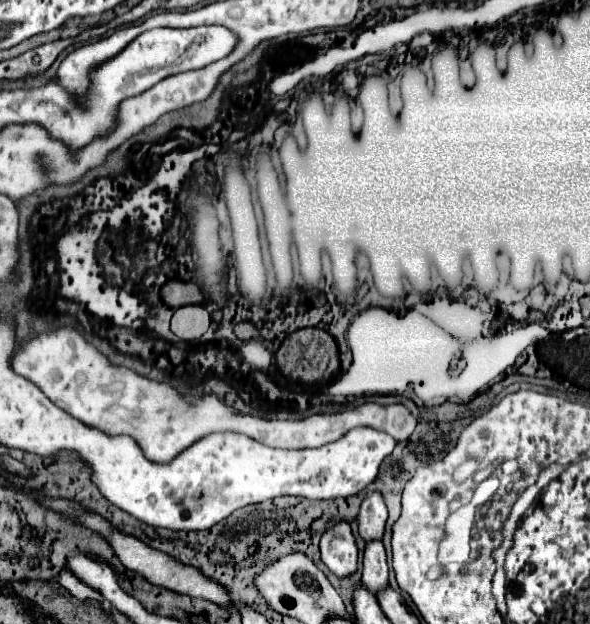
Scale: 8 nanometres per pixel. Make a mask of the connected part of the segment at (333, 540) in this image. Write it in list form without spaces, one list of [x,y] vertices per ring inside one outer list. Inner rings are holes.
[[[339,522],[323,534],[321,560],[337,578],[357,572],[357,546],[347,522]]]

